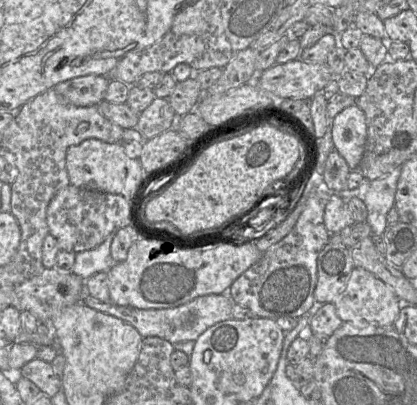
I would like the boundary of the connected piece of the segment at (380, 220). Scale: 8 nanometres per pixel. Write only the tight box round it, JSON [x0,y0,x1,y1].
[337,167,401,236]

